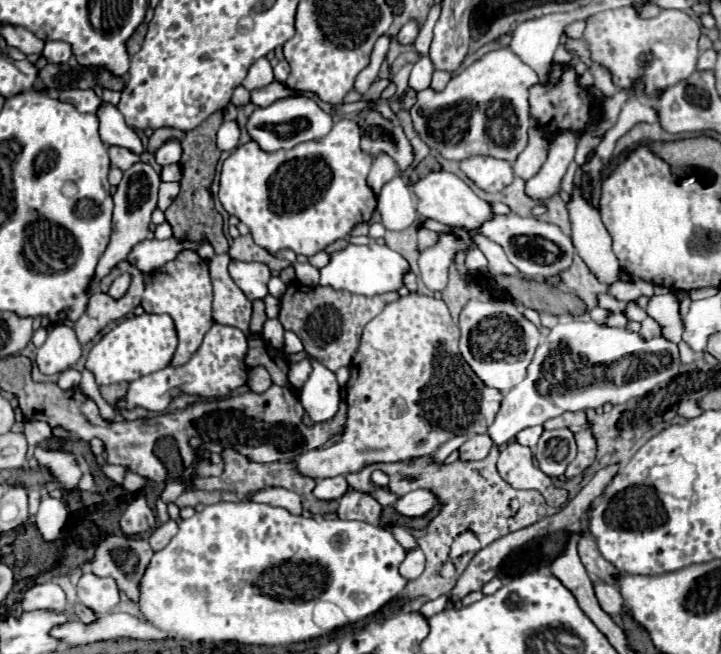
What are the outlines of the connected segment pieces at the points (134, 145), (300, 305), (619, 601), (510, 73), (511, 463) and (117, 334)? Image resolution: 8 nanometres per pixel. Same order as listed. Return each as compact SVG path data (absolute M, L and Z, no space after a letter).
M102 103L100 109L96 111L98 121L100 121L100 139L106 145L118 145L118 147L126 147L134 153L142 153L142 143L140 137L136 135L136 131L132 127L126 125L124 115L110 103Z
M300 281L288 285L286 293L280 299L280 323L284 329L294 331L308 355L318 359L330 371L338 371L342 365L350 365L352 357L358 349L360 335L364 325L374 319L390 301L398 299L398 293L384 293L374 297L364 297L356 293L336 291L332 287L308 287Z
M596 583L594 585L594 591L596 591L596 599L600 603L600 607L610 615L610 617L616 617L622 613L624 609L624 599L620 595L620 591L610 585L610 583Z
M502 47L490 51L472 65L468 65L464 71L456 73L442 91L434 91L432 87L428 87L416 93L416 103L410 109L414 131L430 147L430 151L438 151L444 159L462 161L472 155L490 155L512 163L528 141L528 87L534 83L538 83L538 75L526 63L522 63L520 57L514 55L510 49Z
M510 441L504 449L500 449L498 473L514 489L536 489L550 501L552 491L558 491L552 479L546 473L540 473L540 469L536 469L532 451L524 445L518 445L516 441Z
M142 313L142 315L126 317L108 333L104 333L102 339L92 347L86 359L86 369L90 369L96 375L98 385L110 385L120 381L130 383L138 377L144 377L168 367L176 351L176 345L178 345L178 337L170 315Z

